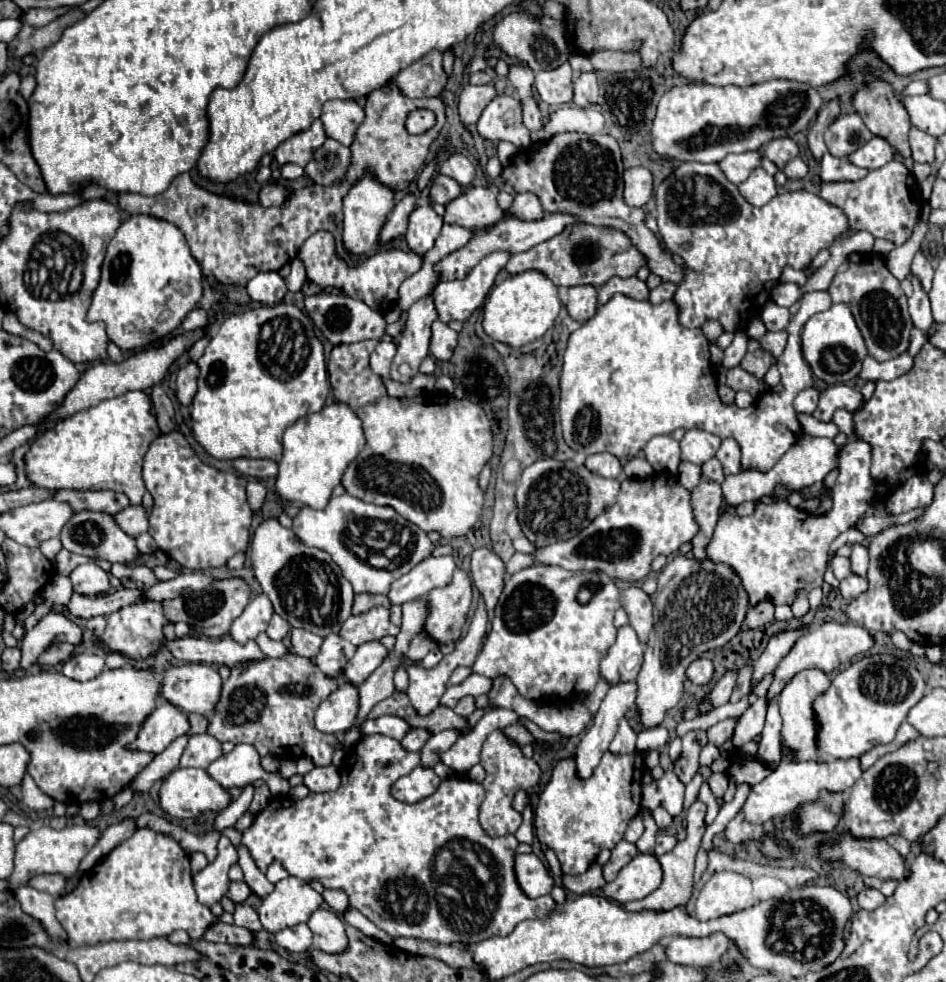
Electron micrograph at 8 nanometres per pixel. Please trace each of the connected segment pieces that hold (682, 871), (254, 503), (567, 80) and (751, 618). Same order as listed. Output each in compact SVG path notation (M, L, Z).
M695 801L689 811L686 811L687 820L687 836L685 841L679 841L675 845L673 851L665 853L659 857L661 861L661 867L663 867L663 883L657 887L657 891L653 891L651 895L647 895L645 899L641 901L631 901L631 903L625 903L625 909L627 911L643 911L643 909L673 909L677 905L685 905L691 897L691 891L693 891L693 867L695 867L695 855L701 847L701 837L707 829L705 825L705 811L707 807L701 803L701 801Z
M251 481L251 483L247 485L247 501L249 501L253 513L261 511L265 497L267 497L267 487L265 487L261 481Z
M565 61L561 67L551 71L537 71L535 73L535 89L539 97L549 105L569 103L573 97L571 87L571 65Z
M765 599L765 603L757 603L757 607L749 607L747 617L745 617L747 627L755 629L773 621L773 611L775 611L775 605L769 603L769 599Z

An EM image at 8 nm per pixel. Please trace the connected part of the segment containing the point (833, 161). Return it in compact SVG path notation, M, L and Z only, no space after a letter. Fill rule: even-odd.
M825 153L821 159L821 181L857 181L865 177L869 171L861 169L845 157L833 157L831 153Z

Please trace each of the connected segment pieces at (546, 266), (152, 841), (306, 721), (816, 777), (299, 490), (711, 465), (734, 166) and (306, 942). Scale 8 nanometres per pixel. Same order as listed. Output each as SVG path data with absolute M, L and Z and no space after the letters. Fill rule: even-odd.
M573 223L565 227L563 233L555 235L553 239L539 243L537 247L531 247L529 251L511 255L505 271L509 275L517 275L529 269L537 269L545 273L555 285L603 285L613 275L617 277L631 277L637 273L637 269L645 265L645 257L631 245L629 237L615 229L603 229L589 223Z
M149 827L137 829L93 869L85 871L71 893L55 899L55 909L59 923L77 947L109 939L169 937L177 929L187 931L197 941L217 919L197 899L189 853L173 837Z
M295 653L243 663L241 667L233 667L231 677L223 683L217 709L209 715L209 735L221 743L251 743L261 755L277 753L279 759L309 757L315 765L329 765L337 737L317 731L313 713L335 689L337 679L327 677L309 657Z
M859 757L851 759L835 759L835 761L781 761L779 767L765 777L761 783L751 787L751 793L743 805L745 819L749 823L765 823L777 815L795 813L797 807L805 803L813 803L819 799L821 791L829 793L843 793L847 791L859 777L861 777L861 763Z
M333 403L323 407L319 413L299 419L283 435L283 459L279 461L279 473L275 481L279 499L313 509L327 507L335 485L341 483L347 465L359 455L363 445L365 437L361 421L345 403Z
M715 457L709 459L707 463L703 463L701 469L703 469L703 479L711 479L711 481L717 481L717 483L723 483L723 469L721 469L721 463Z
M747 151L747 153L733 153L733 155L727 155L719 167L723 169L723 173L727 175L727 179L735 185L743 183L751 171L755 167L761 165L761 155L757 151Z
M299 923L295 927L287 927L279 933L275 933L275 941L279 947L287 949L289 953L305 953L311 947L313 933L305 923Z

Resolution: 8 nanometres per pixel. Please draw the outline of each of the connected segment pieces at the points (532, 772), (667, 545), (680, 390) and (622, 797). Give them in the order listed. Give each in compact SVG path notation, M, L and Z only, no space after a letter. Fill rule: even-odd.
M503 729L493 731L485 743L483 743L483 751L481 751L481 765L485 769L485 801L481 805L481 813L479 813L479 823L481 827L491 835L491 837L499 837L499 835L509 835L515 833L519 829L519 825L523 823L523 817L519 811L513 809L513 795L517 791L527 791L533 789L535 785L539 785L541 779L541 769L537 765L535 759L527 759L521 753L521 747L517 743L513 743L513 739L509 739Z
M655 475L639 481L625 479L621 483L617 503L611 509L597 515L597 519L593 519L593 523L589 523L589 527L579 531L573 539L535 549L535 563L559 565L569 571L603 571L611 579L631 583L641 581L647 577L651 561L657 555L675 553L679 545L691 541L699 531L689 499L691 493L667 475Z
M811 291L801 299L801 309L791 317L787 327L789 341L783 355L777 359L777 367L781 373L781 383L773 389L767 389L758 397L751 407L741 409L737 405L721 403L717 395L717 381L711 369L711 353L709 341L701 329L687 329L679 323L679 307L675 301L665 301L659 305L651 305L649 301L635 301L627 295L613 295L605 305L601 305L593 319L581 325L571 333L567 349L563 356L561 371L561 425L565 443L587 455L609 451L619 459L631 459L645 447L645 443L655 435L669 435L677 427L683 429L703 429L721 439L733 437L741 447L741 463L743 469L771 469L781 455L793 447L793 443L801 437L801 425L797 413L793 409L793 399L799 391L813 387L813 375L809 365L801 353L801 329L811 315L817 311L825 311L831 307L831 299L827 291Z
M607 751L589 779L581 779L577 775L573 755L555 765L547 787L539 795L535 829L537 839L555 851L565 875L585 873L595 863L601 849L613 849L623 839L629 821L641 811L645 757L647 751L633 751L627 755Z

